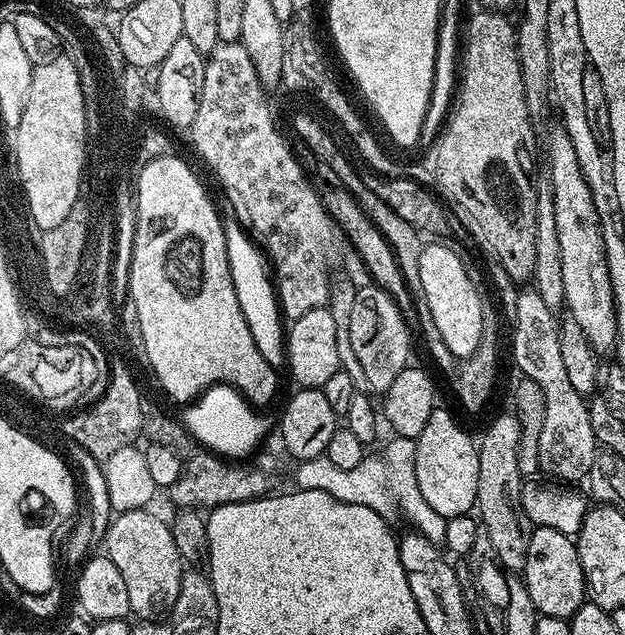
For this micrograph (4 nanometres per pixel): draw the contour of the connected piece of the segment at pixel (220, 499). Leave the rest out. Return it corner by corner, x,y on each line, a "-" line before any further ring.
198,449
191,459
185,460
182,476
168,488
168,495
178,509
213,509
263,498
277,488
274,486
278,483
278,459
260,454
254,453
245,461
231,461
213,451

